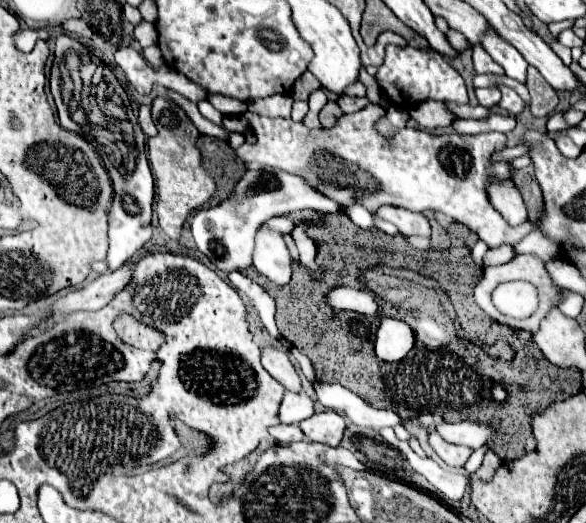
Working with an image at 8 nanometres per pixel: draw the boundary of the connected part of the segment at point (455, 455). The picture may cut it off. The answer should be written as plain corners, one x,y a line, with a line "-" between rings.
435,431
429,435
429,443
435,449
435,453
451,467
463,467
465,461
469,459
469,455
473,453
469,447
459,447
459,445
451,445
445,439
441,439

